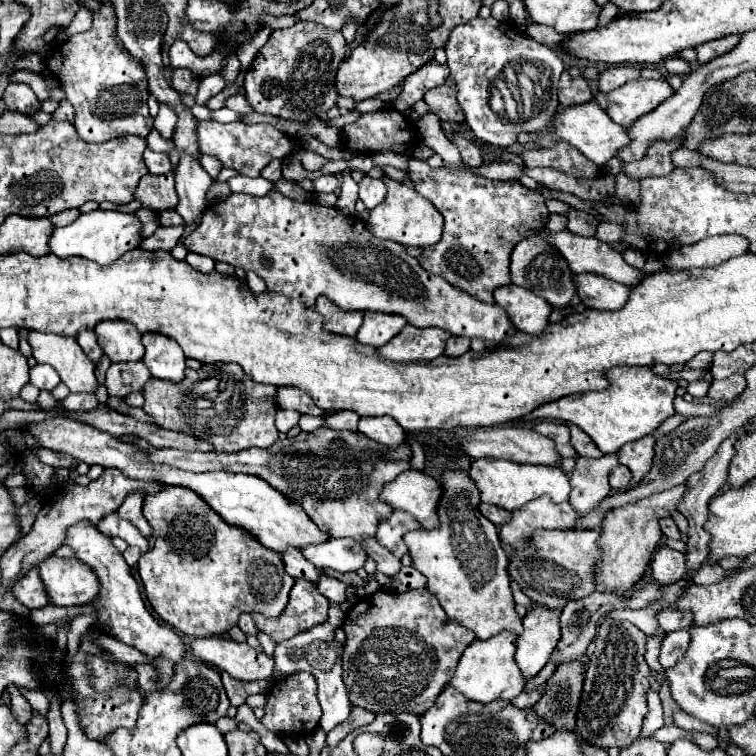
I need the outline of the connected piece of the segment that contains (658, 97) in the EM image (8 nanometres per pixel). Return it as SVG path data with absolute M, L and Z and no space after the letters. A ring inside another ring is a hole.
M640 78L606 94L608 100L606 114L622 128L630 128L634 120L652 112L672 94L674 90L666 80Z

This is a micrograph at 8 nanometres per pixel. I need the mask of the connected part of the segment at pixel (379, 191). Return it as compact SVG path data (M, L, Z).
M364 178L358 186L360 186L360 200L366 204L368 210L376 208L386 196L386 184L382 180Z

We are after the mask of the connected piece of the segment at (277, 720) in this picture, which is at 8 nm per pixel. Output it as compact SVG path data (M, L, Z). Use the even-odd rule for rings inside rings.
M294 672L286 678L276 680L266 698L266 716L262 718L266 730L284 736L308 736L318 728L322 710L316 698L316 680L312 680L310 672Z

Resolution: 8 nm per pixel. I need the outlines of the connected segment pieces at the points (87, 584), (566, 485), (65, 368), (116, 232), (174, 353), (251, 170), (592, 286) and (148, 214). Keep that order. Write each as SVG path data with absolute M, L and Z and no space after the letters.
M46 558L40 566L40 578L50 604L78 606L88 604L98 594L98 580L92 570L74 558Z
M478 458L470 466L470 476L476 480L482 502L500 506L504 510L520 510L530 500L536 500L540 496L550 496L554 504L562 504L568 500L570 494L570 482L562 468L556 466L530 466L530 464L516 464L510 460L494 460L494 458Z
M32 330L28 340L34 350L34 358L42 364L50 364L70 392L96 394L98 380L94 376L94 362L84 356L76 338Z
M94 210L88 214L80 214L72 224L68 224L64 228L54 228L54 232L48 240L48 248L58 258L80 256L80 258L88 258L92 262L106 266L106 264L112 264L114 260L118 260L128 250L138 248L140 242L142 242L140 222L132 214Z
M150 332L142 336L142 344L146 348L142 362L148 366L154 378L168 380L168 382L184 380L186 356L172 338Z
M198 122L196 126L198 136L198 148L202 154L216 156L226 168L234 168L244 176L260 176L262 168L272 158L286 158L292 150L292 140L288 140L286 134L278 132L270 124L244 124L244 122Z
M580 274L576 292L588 308L618 310L628 302L630 286L602 278L598 274Z
M140 208L134 212L134 216L142 222L142 236L148 238L154 234L154 230L160 226L158 222L158 214L154 214L152 210L146 210L146 208Z

